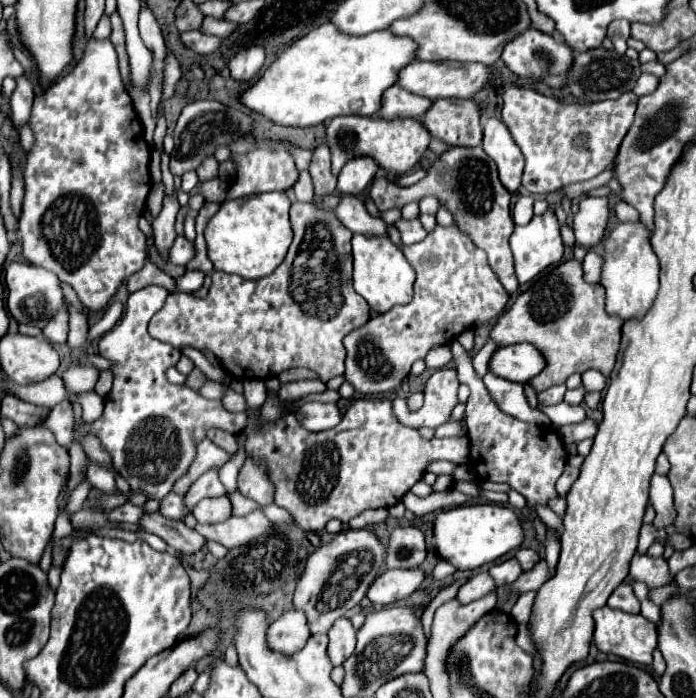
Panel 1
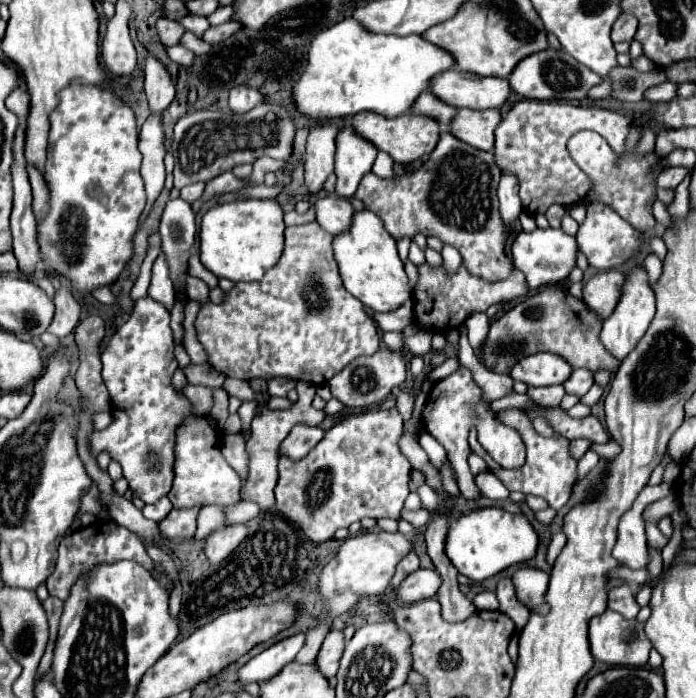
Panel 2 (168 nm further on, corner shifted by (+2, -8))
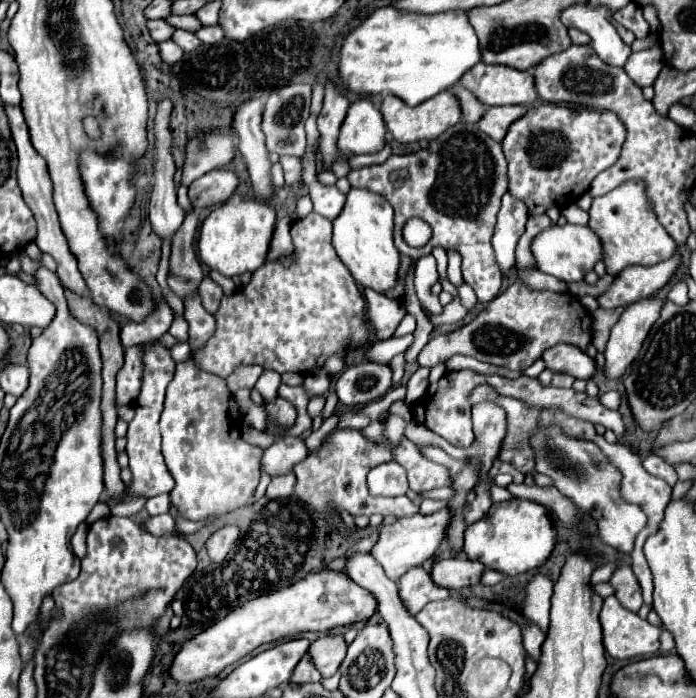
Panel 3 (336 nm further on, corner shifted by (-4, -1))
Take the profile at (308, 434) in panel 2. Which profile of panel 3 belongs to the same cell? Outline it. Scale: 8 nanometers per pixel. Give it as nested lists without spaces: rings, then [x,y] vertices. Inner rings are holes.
[[[285,436],[263,452],[261,466],[269,476],[281,476],[293,470],[293,466],[305,460],[309,454],[301,436]]]

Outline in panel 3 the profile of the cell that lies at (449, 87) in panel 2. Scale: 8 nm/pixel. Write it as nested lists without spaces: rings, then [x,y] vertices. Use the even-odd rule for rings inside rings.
[[[479,62],[463,74],[461,86],[471,90],[485,106],[533,104],[537,100],[533,76],[509,66]]]

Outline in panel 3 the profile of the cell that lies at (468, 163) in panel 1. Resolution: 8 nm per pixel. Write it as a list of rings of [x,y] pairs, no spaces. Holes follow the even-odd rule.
[[[457,122],[435,138],[427,150],[407,156],[391,154],[385,164],[353,170],[347,178],[353,188],[381,194],[393,206],[395,246],[401,254],[417,260],[429,254],[433,246],[455,248],[463,258],[463,280],[475,290],[479,302],[491,302],[499,294],[501,270],[491,246],[495,216],[501,206],[501,196],[507,192],[507,162],[499,142],[487,138],[475,124]],[[409,218],[435,220],[427,222],[433,228],[433,236],[421,248],[413,248],[403,240],[403,226]]]

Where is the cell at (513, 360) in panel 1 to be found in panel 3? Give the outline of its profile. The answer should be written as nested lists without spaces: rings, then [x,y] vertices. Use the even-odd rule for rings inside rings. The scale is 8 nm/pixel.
[[[571,344],[551,346],[551,350],[543,352],[541,360],[545,362],[547,370],[571,374],[573,378],[583,378],[583,380],[589,380],[597,370],[595,360]]]

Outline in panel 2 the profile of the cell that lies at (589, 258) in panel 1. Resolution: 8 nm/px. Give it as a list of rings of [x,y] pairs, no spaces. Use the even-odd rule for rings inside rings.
[[[615,269],[601,271],[601,273],[593,275],[585,283],[585,289],[583,289],[585,305],[593,313],[597,313],[597,317],[607,319],[619,303],[623,283],[625,283],[625,275],[615,271]]]

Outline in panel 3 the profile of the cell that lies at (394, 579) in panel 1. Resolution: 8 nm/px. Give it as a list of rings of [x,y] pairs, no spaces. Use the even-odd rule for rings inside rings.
[[[447,558],[435,560],[431,570],[431,580],[449,590],[461,590],[465,586],[479,584],[479,576],[485,570],[481,562],[471,562],[467,558]]]

